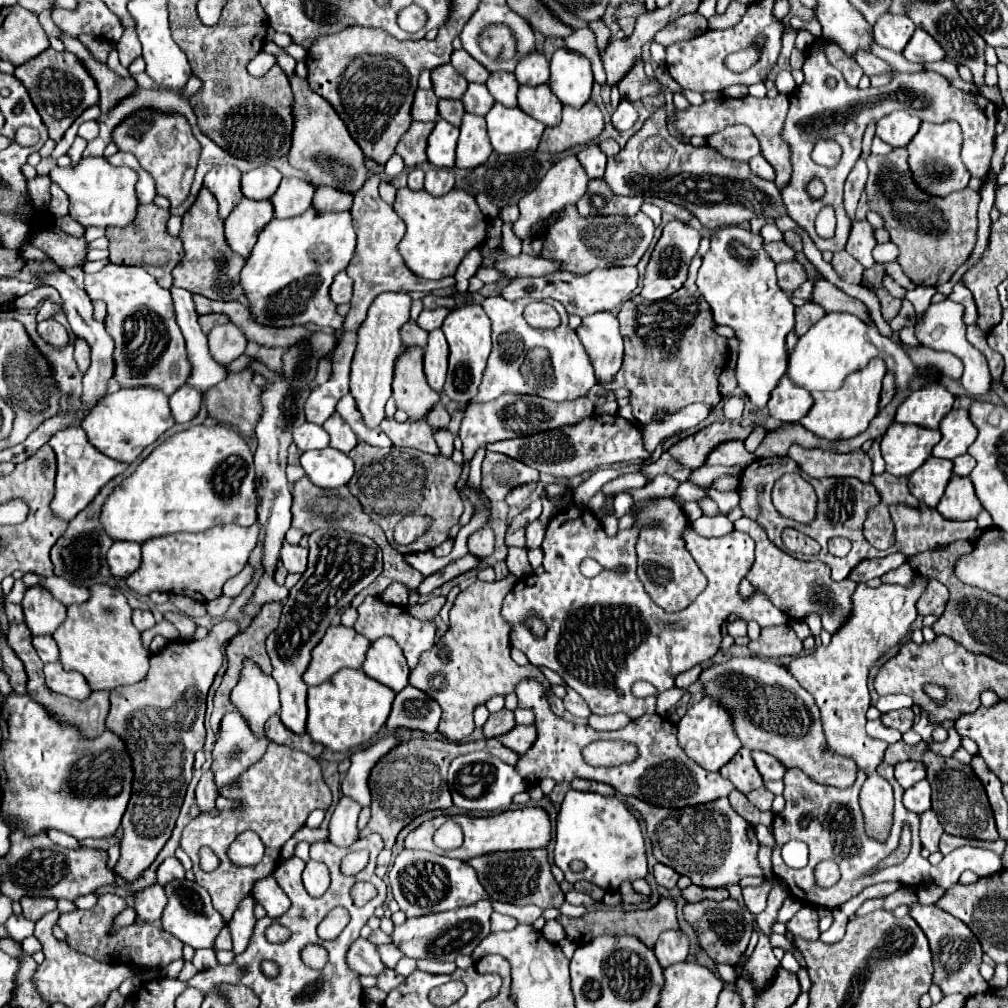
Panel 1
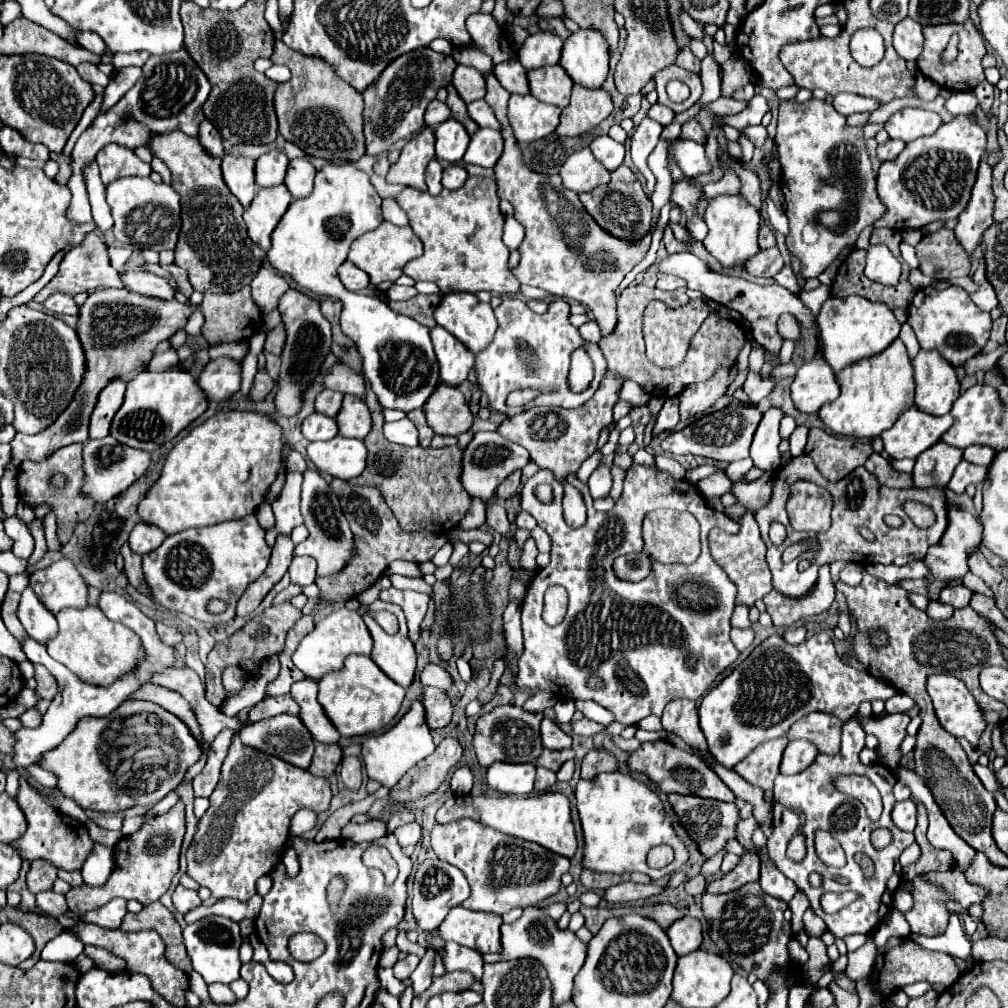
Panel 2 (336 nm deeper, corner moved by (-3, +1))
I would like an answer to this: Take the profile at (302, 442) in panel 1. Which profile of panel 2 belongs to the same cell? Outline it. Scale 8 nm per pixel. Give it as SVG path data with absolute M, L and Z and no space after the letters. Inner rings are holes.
M313 413L303 421L303 435L309 441L327 441L337 435L337 423L333 417Z

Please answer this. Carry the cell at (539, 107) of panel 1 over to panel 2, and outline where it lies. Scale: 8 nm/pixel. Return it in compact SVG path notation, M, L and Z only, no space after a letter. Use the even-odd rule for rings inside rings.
M551 65L545 69L533 69L527 73L531 95L543 103L555 105L559 109L567 107L573 81L561 65Z

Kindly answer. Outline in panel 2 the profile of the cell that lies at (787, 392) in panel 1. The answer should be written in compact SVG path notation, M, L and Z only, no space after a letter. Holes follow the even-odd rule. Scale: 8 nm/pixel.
M819 357L805 363L791 383L791 399L801 413L817 413L825 403L839 397L839 385L831 367Z

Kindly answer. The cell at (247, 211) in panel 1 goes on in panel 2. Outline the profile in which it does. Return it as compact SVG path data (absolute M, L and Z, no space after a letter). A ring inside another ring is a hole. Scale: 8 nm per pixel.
M285 185L259 189L251 205L245 209L243 219L247 223L247 233L255 245L263 251L271 247L271 231L283 217L291 203L291 193Z

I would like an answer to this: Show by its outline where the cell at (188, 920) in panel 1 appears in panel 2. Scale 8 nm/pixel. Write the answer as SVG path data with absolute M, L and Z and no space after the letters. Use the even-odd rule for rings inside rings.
M209 915L203 917L191 925L187 925L183 929L183 943L187 947L187 955L193 961L193 969L197 973L201 973L201 977L207 983L231 983L235 979L239 979L239 947L243 943L241 935L239 935L239 925L227 917L219 917L219 915Z

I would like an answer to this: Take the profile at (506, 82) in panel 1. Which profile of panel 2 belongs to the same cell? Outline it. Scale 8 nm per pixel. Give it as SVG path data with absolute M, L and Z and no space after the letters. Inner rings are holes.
M505 61L505 63L497 65L495 67L495 77L509 93L519 93L519 95L529 93L527 71L523 69L523 65L519 61Z

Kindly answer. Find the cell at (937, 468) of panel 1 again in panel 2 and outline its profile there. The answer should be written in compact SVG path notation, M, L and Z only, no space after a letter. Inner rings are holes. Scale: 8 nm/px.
M943 441L935 443L927 451L923 451L913 467L913 483L917 489L927 487L947 487L953 469L961 463L963 451L951 447Z

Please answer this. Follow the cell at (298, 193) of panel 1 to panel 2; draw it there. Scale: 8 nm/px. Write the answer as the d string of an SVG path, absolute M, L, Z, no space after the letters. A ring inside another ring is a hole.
M293 159L289 163L285 185L295 199L309 197L309 193L313 191L313 179L315 179L315 167L307 159Z

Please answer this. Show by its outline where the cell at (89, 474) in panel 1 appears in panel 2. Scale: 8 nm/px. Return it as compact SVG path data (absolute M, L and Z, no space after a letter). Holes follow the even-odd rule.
M113 437L85 441L83 443L83 473L85 473L83 495L95 503L105 503L111 497L117 497L127 489L127 485L131 485L145 473L145 469L149 467L149 459L151 459L149 453L121 445Z

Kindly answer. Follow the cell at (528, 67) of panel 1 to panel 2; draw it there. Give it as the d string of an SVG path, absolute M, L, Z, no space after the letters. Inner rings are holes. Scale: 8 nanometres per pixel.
M539 31L535 35L529 35L521 45L519 63L527 71L555 65L561 57L561 47L563 47L563 39L559 35Z

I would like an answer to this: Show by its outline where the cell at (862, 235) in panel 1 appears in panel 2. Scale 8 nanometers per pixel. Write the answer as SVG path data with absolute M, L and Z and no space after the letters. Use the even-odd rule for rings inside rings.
M959 115L949 123L943 123L933 135L919 137L903 149L895 161L881 163L877 195L885 205L885 213L875 225L861 231L855 243L857 249L867 249L865 275L881 285L897 285L901 277L901 263L893 261L893 255L885 247L871 247L869 237L877 227L889 229L919 229L935 219L953 219L965 209L975 183L981 155L985 153L985 131L973 123L967 115Z

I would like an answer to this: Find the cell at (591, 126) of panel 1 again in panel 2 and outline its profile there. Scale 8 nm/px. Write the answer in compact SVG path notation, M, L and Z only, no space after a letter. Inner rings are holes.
M575 85L571 103L563 109L555 133L569 137L583 135L607 119L611 111L613 103L609 93L603 89L585 89L581 85Z

